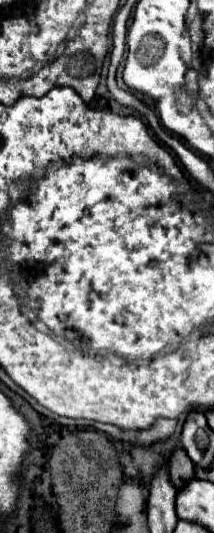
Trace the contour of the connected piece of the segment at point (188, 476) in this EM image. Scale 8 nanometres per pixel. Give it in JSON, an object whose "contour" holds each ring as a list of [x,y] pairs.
{"contour":[[[177,449],[171,457],[169,463],[169,479],[173,483],[173,487],[179,491],[187,481],[195,479],[195,465],[191,463],[191,459],[187,457],[187,453],[183,449]]]}

